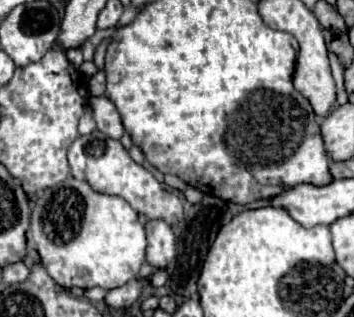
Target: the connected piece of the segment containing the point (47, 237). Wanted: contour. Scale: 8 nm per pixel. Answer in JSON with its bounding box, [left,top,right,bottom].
[31,176,147,290]

